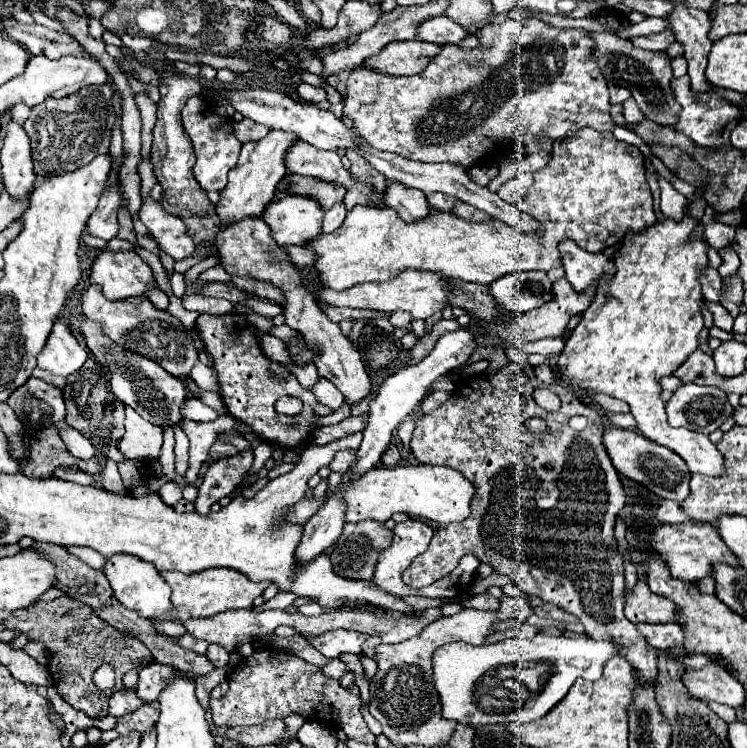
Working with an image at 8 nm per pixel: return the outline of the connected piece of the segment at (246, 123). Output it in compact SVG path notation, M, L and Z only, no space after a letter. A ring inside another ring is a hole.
M244 118L242 122L238 122L238 124L234 126L234 136L238 136L238 140L240 140L242 144L254 142L254 140L258 140L258 138L264 138L268 132L270 132L270 130L268 130L266 126L260 126L260 124L252 122L249 118Z

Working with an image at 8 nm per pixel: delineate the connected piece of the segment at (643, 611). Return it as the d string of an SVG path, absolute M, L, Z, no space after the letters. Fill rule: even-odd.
M638 580L632 590L624 590L626 594L626 618L636 622L648 622L648 624L664 624L674 622L678 618L676 604L672 600L662 598L654 592L650 592L646 580Z

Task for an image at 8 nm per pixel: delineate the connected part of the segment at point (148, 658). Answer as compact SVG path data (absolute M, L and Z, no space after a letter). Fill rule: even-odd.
M62 598L60 602L48 602L42 610L40 604L14 610L4 620L4 628L28 636L30 642L42 642L50 652L48 670L52 674L58 694L76 710L82 710L92 718L104 718L108 716L110 696L122 688L122 676L142 666L144 662L152 662L152 654L138 638L122 634L108 622L98 618L90 606L78 606L78 602L74 602L76 600L72 598ZM104 664L116 668L116 684L110 690L100 690L92 680L96 668Z

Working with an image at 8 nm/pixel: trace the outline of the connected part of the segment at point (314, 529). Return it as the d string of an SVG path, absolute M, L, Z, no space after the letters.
M330 496L330 500L326 500L326 504L304 524L304 536L296 550L300 564L306 564L318 554L330 550L340 538L344 524L346 508L342 508L342 500L338 500L338 496Z

